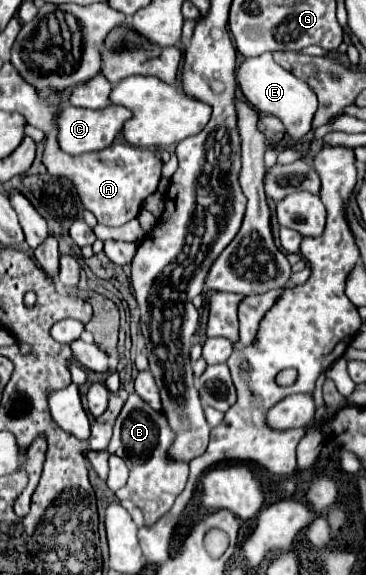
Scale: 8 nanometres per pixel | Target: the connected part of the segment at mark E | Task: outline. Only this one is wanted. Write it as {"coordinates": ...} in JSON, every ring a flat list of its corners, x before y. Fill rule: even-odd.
{"coordinates":[[262,53,258,57,246,59,240,65,240,69,236,69,236,81,238,81,246,101,252,103,258,111,278,117,284,123,284,127,292,139,302,139,312,129,312,119,318,109,316,93,310,89,308,83,294,77,290,71,282,69,272,59,272,53]]}

